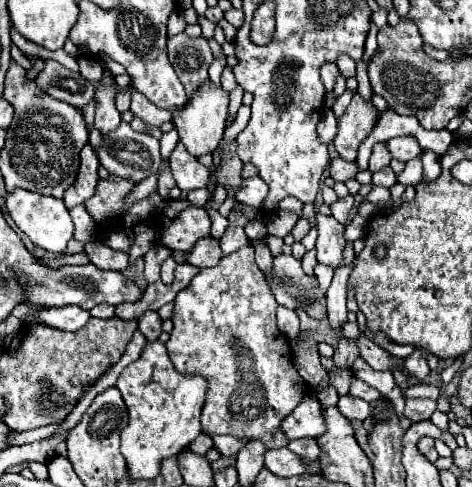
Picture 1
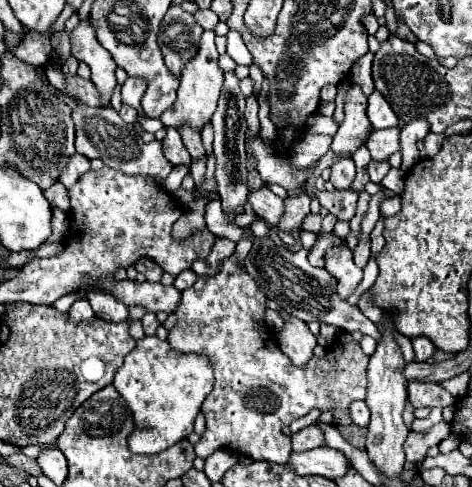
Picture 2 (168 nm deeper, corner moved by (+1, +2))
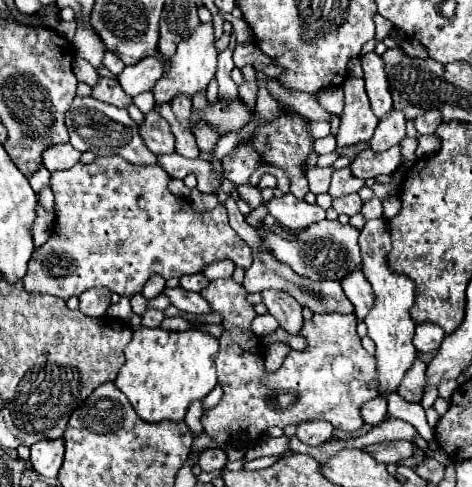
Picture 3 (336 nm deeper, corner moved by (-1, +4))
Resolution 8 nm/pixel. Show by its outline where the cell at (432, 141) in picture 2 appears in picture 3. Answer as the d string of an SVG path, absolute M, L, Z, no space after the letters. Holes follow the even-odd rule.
M392 111L388 117L380 119L376 131L374 131L374 137L370 139L370 149L380 153L380 151L386 151L394 145L400 145L400 141L406 137L406 119L404 119L404 113L398 113L398 111Z

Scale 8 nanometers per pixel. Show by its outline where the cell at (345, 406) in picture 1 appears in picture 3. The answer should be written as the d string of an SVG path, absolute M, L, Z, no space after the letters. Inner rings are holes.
M374 397L370 401L366 401L360 409L360 415L364 419L364 423L368 425L380 425L386 419L386 399L384 397Z

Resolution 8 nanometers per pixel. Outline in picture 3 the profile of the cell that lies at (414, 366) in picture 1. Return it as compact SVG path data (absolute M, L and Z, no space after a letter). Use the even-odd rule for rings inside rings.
M422 323L416 327L414 347L418 353L432 353L432 351L438 351L444 337L446 337L446 333L440 327L436 327L432 323Z

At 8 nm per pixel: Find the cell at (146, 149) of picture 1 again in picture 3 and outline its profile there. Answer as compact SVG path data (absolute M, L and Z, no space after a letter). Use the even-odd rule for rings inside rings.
M74 97L70 109L66 111L66 127L70 133L70 145L82 153L92 151L98 157L118 155L138 167L158 165L158 157L146 147L142 135L138 133L138 125L126 109L98 103L94 97Z

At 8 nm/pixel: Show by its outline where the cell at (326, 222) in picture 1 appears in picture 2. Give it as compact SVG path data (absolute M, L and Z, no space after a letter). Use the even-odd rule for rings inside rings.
M332 247L326 255L326 271L338 281L338 295L348 299L362 281L362 269L352 261L352 251L348 247Z

